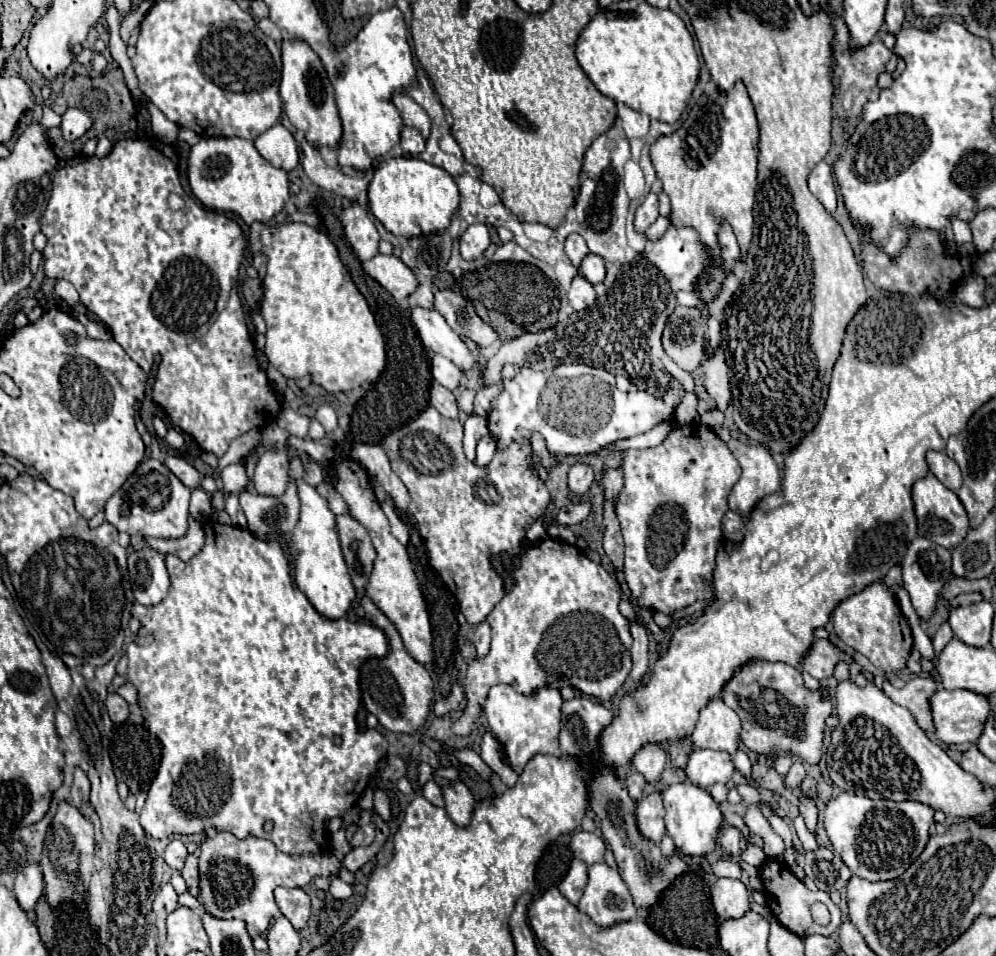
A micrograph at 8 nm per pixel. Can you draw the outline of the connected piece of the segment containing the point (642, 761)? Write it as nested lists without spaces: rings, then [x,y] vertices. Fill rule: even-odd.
[[[645,744],[643,748],[639,748],[639,752],[635,752],[635,756],[631,758],[631,766],[641,772],[645,776],[647,782],[653,782],[661,776],[663,766],[667,760],[667,752],[663,748],[663,744]]]

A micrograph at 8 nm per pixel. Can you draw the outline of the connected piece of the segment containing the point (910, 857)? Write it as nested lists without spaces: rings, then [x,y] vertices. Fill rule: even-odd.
[[[853,792],[831,798],[823,812],[827,836],[847,864],[847,868],[865,880],[885,882],[903,876],[913,860],[923,852],[933,824],[933,810],[921,802],[869,800]]]

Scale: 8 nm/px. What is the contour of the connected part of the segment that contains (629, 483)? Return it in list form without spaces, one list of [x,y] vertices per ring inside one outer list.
[[[673,426],[675,430],[657,448],[625,450],[625,488],[617,498],[617,518],[625,540],[623,574],[631,588],[631,604],[651,606],[663,614],[673,614],[697,600],[709,600],[713,596],[711,576],[723,540],[721,518],[727,512],[727,496],[741,474],[735,456],[717,434],[705,426]]]

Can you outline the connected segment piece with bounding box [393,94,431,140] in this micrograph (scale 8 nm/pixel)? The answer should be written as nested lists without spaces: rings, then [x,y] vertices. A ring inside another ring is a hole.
[[[405,94],[393,96],[393,102],[399,108],[405,126],[419,130],[423,134],[423,138],[427,140],[427,136],[431,134],[431,118],[427,116],[427,112],[413,98],[409,98]]]

